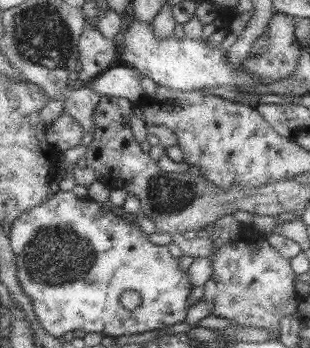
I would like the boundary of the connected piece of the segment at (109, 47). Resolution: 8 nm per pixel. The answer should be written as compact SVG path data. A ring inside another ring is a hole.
M85 22L85 31L79 43L81 51L79 74L84 76L87 81L91 81L103 70L111 67L111 63L117 61L119 36L120 31L114 39L105 39L97 31L95 25Z

